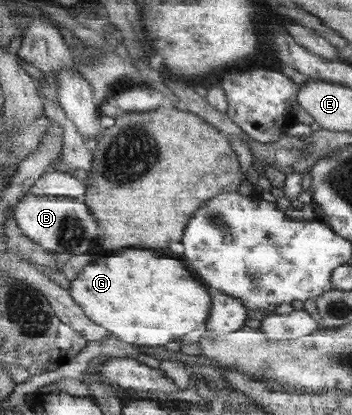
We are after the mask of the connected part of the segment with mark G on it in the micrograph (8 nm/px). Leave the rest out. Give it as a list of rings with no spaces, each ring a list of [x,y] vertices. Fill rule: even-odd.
[[[122,249],[114,255],[98,257],[94,263],[84,267],[78,279],[70,282],[69,290],[90,319],[106,327],[118,339],[135,346],[168,345],[200,325],[205,325],[209,333],[232,333],[240,331],[248,321],[248,308],[241,299],[219,289],[204,287],[180,259],[162,257],[152,249]]]

